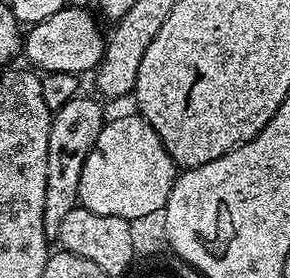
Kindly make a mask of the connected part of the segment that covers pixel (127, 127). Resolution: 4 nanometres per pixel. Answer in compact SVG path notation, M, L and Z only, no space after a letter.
M131 113L121 118L109 117L105 121L102 132L98 132L98 140L94 140L94 148L90 148L90 156L86 156L86 164L82 164L82 180L78 180L79 205L90 212L98 212L98 216L118 216L131 220L163 210L176 182L178 167L166 152L158 132L154 132L154 128L150 128L148 121L141 118L139 113Z

